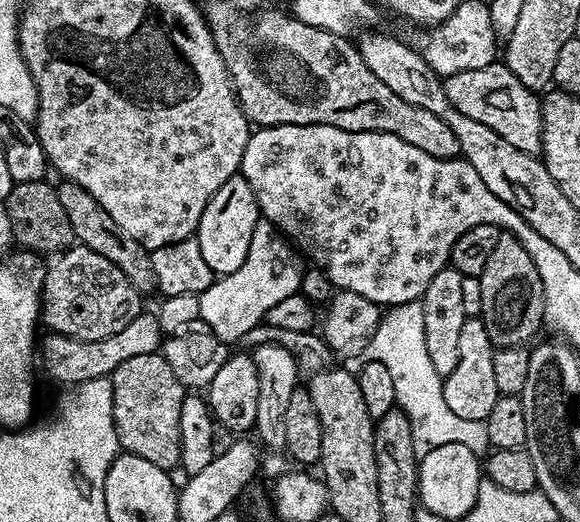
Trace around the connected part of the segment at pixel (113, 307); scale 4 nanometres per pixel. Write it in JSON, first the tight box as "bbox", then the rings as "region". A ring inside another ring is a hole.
{"bbox":[42,245,141,341],"region":[[[73,245],[67,251],[57,254],[47,264],[44,273],[44,293],[42,296],[42,323],[49,332],[74,337],[82,341],[98,341],[102,337],[110,337],[110,333],[119,333],[126,329],[136,315],[141,314],[141,292],[128,280],[126,273],[118,269],[102,253],[94,253],[94,249]]]}

